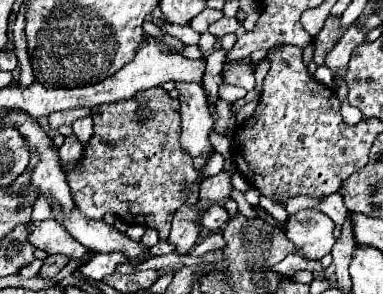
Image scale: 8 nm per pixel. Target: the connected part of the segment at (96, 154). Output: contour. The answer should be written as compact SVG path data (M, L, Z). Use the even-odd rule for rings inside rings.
M158 86L146 92L138 92L134 100L124 100L118 104L102 104L98 108L92 108L92 118L94 118L94 136L90 138L90 148L86 146L86 152L82 154L78 168L74 170L70 168L70 172L66 174L76 208L90 220L102 220L104 214L112 212L128 224L152 226L158 230L160 240L166 240L174 212L186 200L196 202L194 192L198 192L196 186L198 172L194 170L190 156L186 156L186 152L182 152L178 144L178 132L182 124L180 100L170 98L170 94ZM182 184L188 184L190 188L188 198L184 198Z

